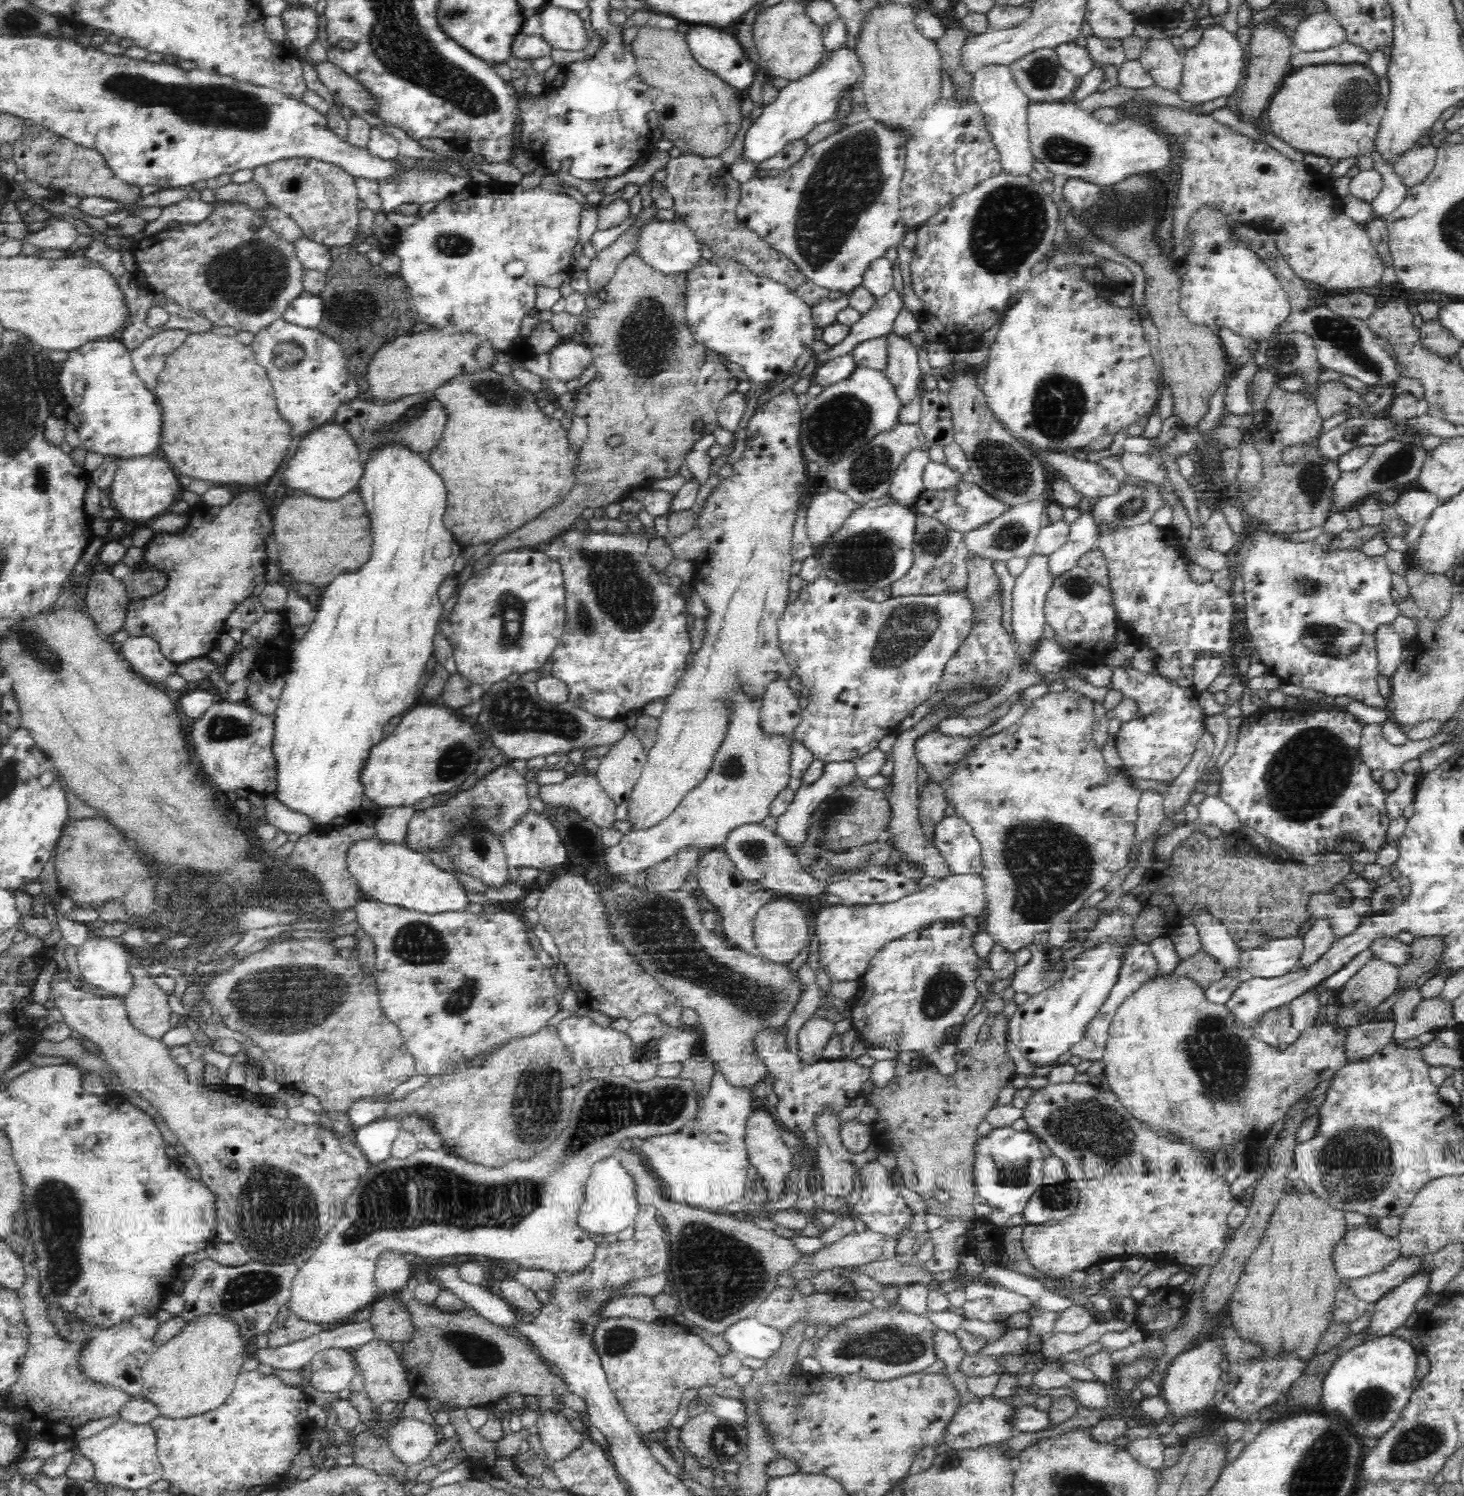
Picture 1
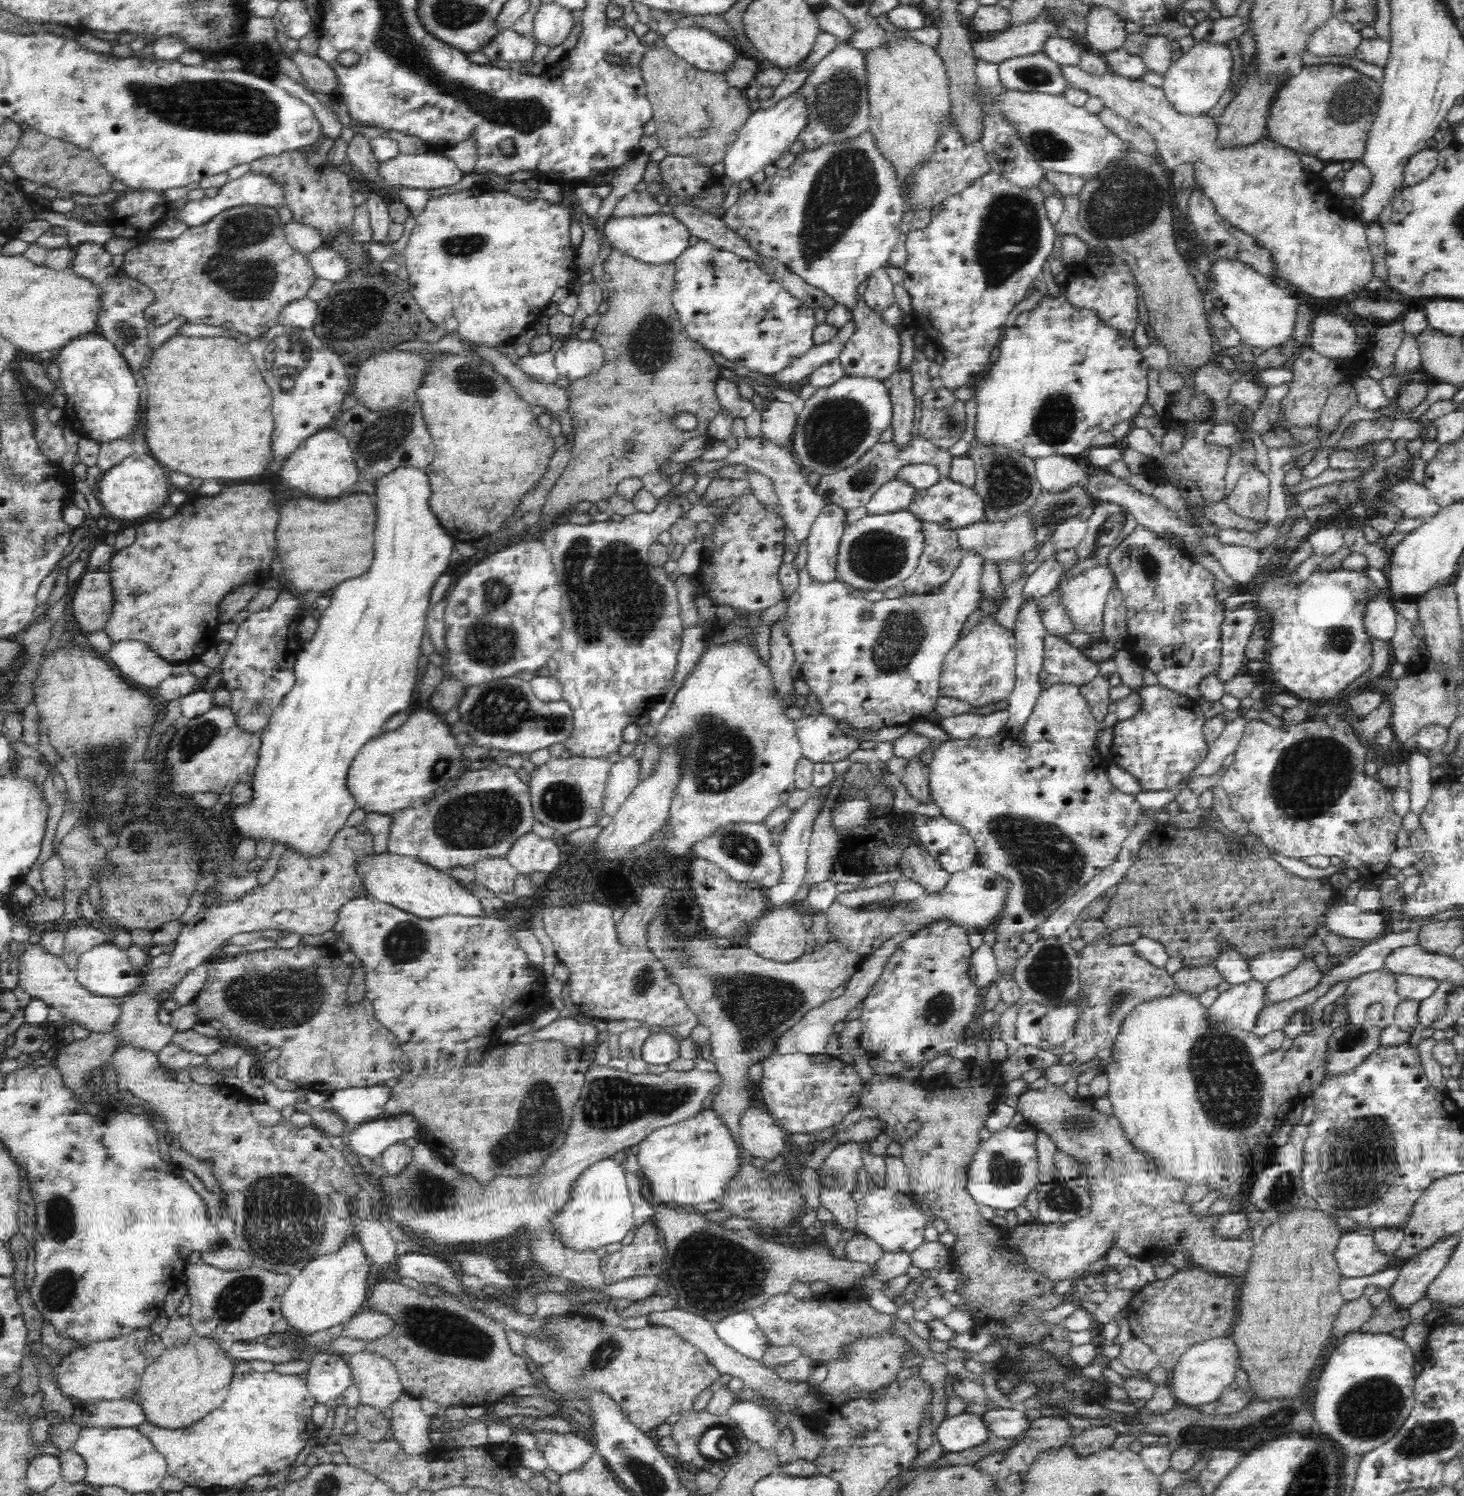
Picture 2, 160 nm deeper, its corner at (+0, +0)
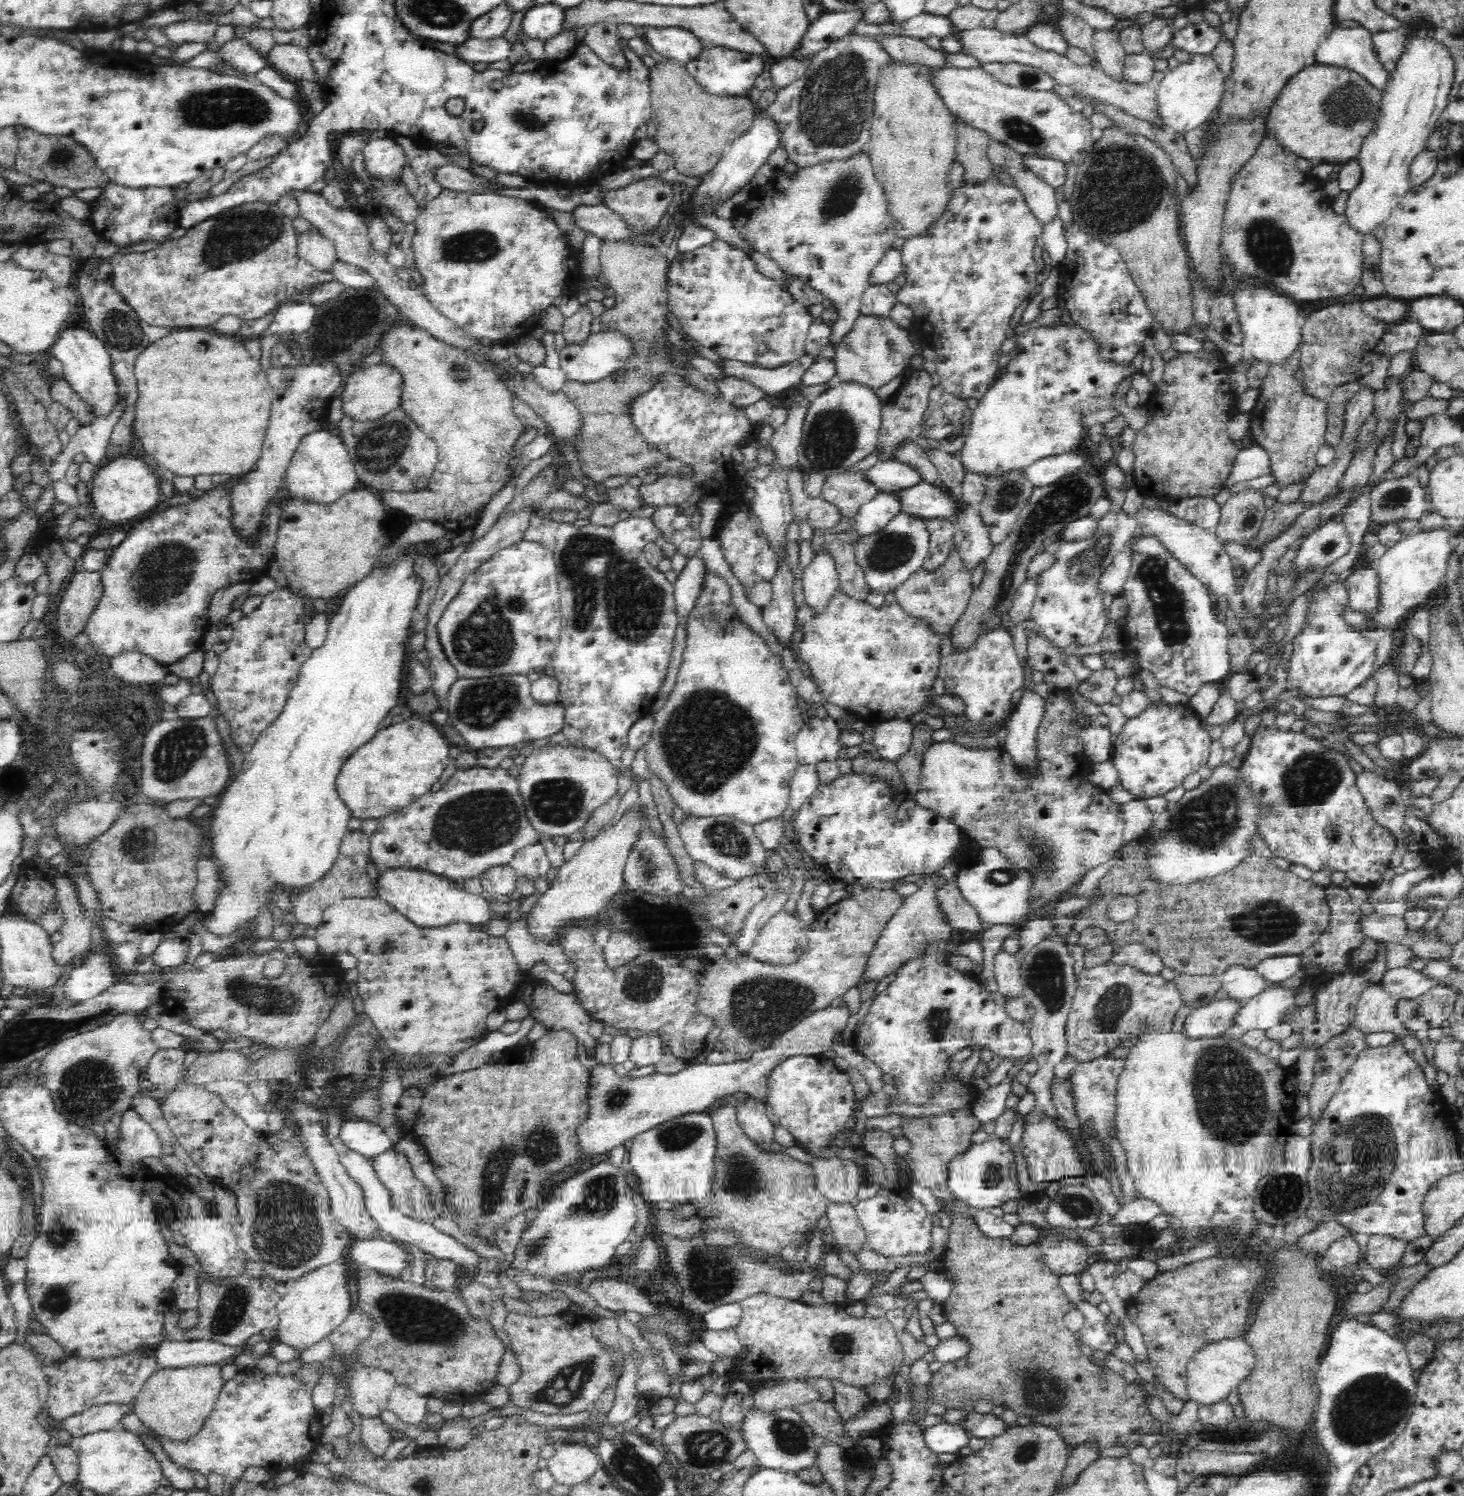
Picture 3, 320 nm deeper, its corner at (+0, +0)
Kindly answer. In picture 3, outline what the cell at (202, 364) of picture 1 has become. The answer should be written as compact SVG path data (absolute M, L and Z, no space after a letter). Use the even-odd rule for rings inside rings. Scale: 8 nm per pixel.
M177 328L156 340L136 360L138 402L134 434L139 438L156 469L168 468L178 476L243 476L254 470L262 456L262 440L268 428L271 384L245 346L232 335L211 334L206 330Z

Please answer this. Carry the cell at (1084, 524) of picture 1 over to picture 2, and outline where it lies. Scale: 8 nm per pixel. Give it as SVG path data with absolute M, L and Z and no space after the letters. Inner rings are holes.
M1056 552L1052 553L1045 561L1042 561L1037 570L1028 578L1024 584L1024 599L1026 597L1044 597L1048 596L1052 590L1059 585L1065 568L1058 563Z

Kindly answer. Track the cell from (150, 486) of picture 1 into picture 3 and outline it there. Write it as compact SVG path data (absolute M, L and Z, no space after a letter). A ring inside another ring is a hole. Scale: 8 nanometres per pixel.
M120 458L99 471L91 479L92 492L90 506L98 519L106 519L111 523L126 522L150 512L158 504L160 496L160 482L154 470L146 466L144 460L138 458Z

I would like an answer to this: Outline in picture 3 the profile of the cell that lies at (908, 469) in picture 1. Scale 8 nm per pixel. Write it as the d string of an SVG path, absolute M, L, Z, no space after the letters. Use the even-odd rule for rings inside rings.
M878 491L870 501L863 504L853 518L858 534L879 531L891 518L902 510L902 501L897 491Z

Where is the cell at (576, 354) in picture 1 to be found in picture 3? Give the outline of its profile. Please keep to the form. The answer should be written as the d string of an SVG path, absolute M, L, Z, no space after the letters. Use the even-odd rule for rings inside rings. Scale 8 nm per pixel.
M594 333L590 334L581 343L570 343L560 353L560 367L567 374L567 378L576 382L596 382L606 378L611 372L622 367L630 358L630 342L620 333Z

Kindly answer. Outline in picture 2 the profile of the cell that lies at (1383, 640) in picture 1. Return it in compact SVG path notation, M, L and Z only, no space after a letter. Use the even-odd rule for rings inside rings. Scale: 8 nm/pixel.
M1372 598L1364 617L1365 633L1369 638L1380 640L1386 646L1390 645L1392 636L1396 634L1396 610L1391 605L1391 598Z

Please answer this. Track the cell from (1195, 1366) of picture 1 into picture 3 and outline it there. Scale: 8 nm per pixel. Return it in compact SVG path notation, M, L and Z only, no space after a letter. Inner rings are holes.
M1243 1337L1223 1338L1197 1350L1186 1363L1186 1391L1189 1400L1199 1405L1211 1405L1226 1399L1242 1384L1255 1361L1253 1350Z

